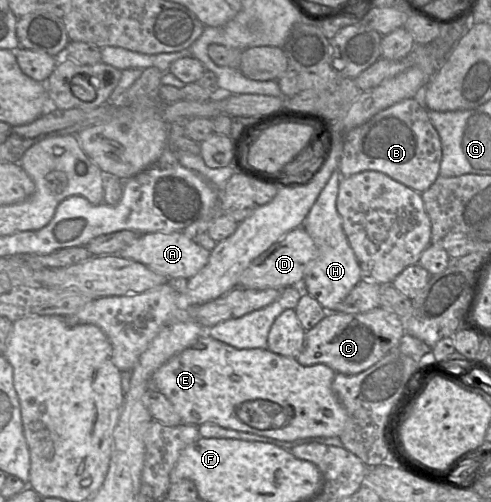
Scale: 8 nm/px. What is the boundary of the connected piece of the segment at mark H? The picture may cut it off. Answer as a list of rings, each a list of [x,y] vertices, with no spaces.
[[[339,169],[333,172],[310,209],[303,225],[300,226],[304,227],[317,247],[317,257],[306,268],[303,290],[314,297],[327,312],[338,312],[335,311],[335,307],[362,279],[359,262],[343,230],[342,219],[336,206],[339,183],[342,178]]]

